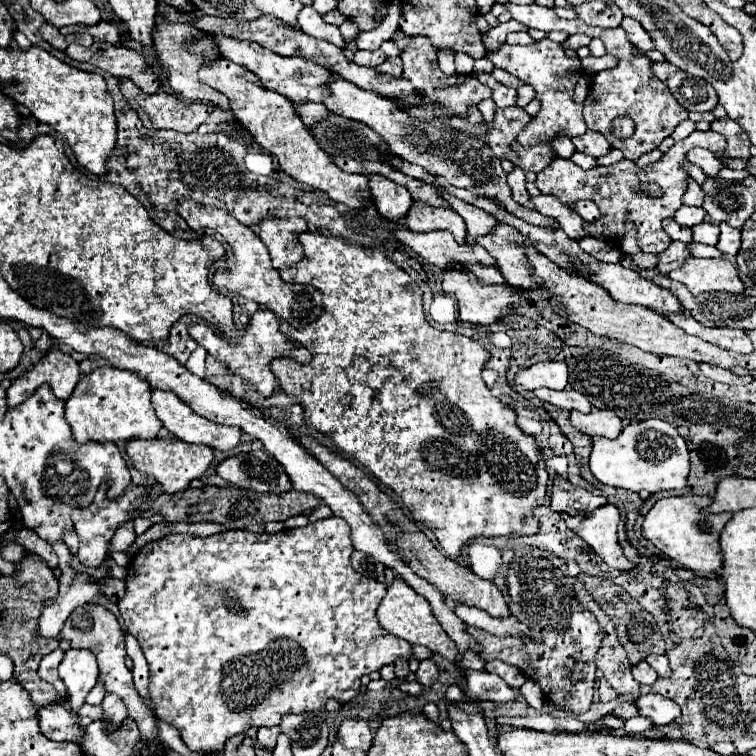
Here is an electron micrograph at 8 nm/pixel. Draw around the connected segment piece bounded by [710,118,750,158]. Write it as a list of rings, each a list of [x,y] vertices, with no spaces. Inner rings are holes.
[[[722,118],[722,120],[714,120],[710,124],[710,128],[714,132],[720,132],[726,136],[726,156],[732,156],[732,158],[748,158],[750,156],[748,136],[744,134],[744,130],[740,130],[740,126],[736,122],[732,122],[730,118]]]

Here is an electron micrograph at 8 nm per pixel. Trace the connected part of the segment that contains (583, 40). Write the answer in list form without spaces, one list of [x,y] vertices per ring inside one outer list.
[[[572,34],[572,36],[566,38],[560,46],[562,46],[564,50],[578,50],[580,46],[588,46],[590,40],[592,40],[592,38],[586,36],[586,34]]]

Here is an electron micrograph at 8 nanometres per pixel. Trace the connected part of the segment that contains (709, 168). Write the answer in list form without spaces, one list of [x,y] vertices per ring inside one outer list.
[[[704,148],[690,150],[688,160],[696,164],[708,178],[718,178],[718,172],[724,168],[724,164],[710,150],[704,150]]]

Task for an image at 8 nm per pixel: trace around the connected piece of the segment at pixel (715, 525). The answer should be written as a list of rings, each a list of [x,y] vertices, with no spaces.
[[[680,496],[680,498],[662,498],[658,500],[642,522],[642,536],[650,540],[656,548],[660,548],[666,556],[686,566],[692,572],[716,572],[722,566],[722,554],[718,546],[720,532],[724,524],[732,518],[732,514],[708,514],[700,518],[700,510],[710,502],[708,496]]]

